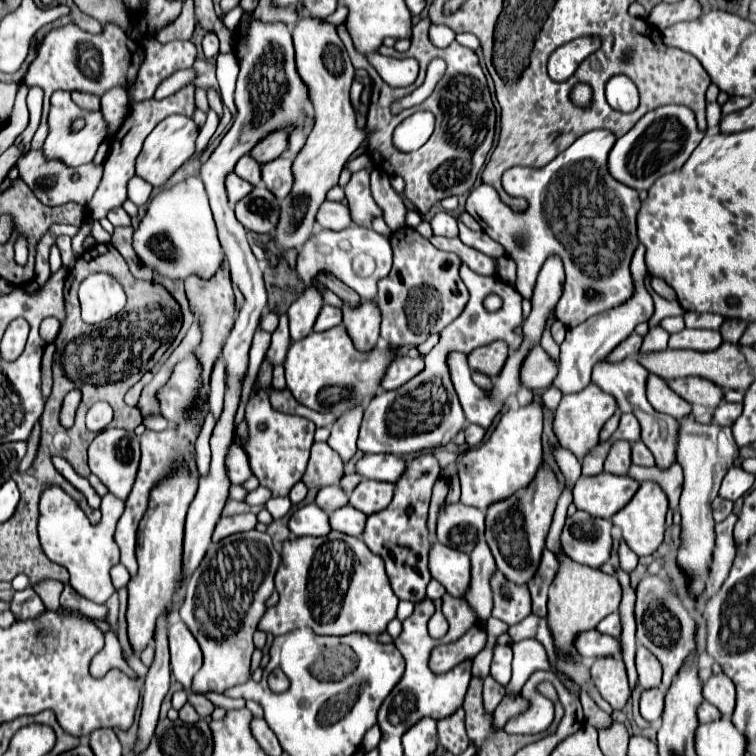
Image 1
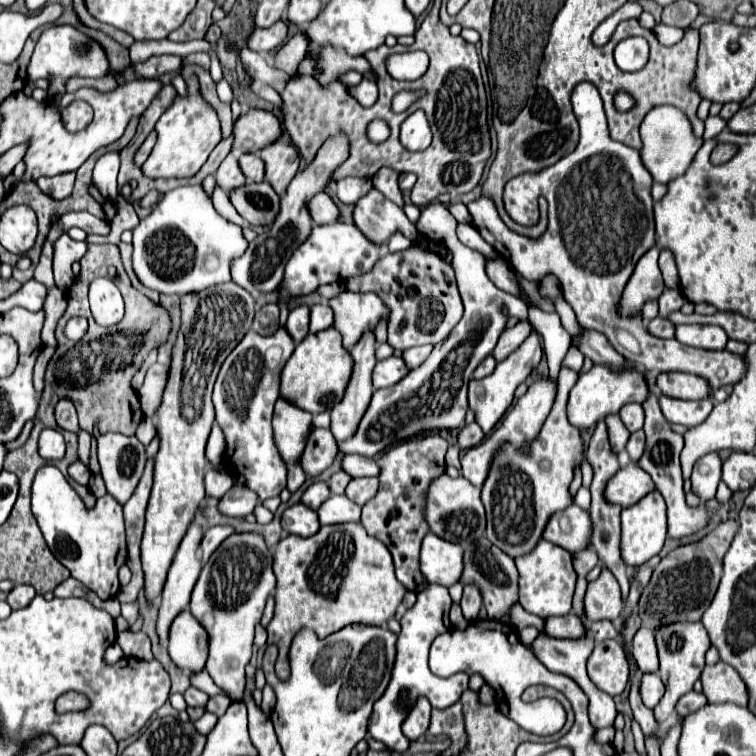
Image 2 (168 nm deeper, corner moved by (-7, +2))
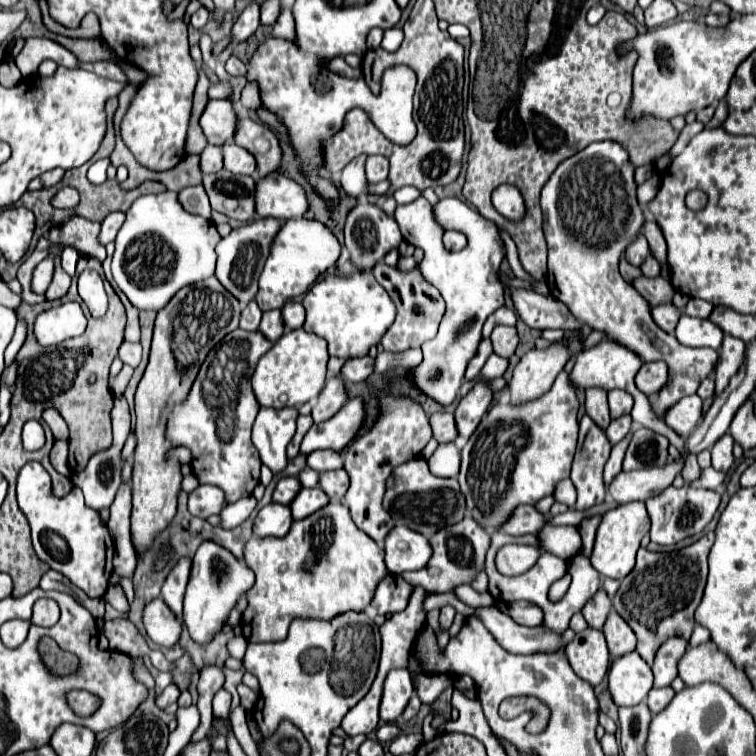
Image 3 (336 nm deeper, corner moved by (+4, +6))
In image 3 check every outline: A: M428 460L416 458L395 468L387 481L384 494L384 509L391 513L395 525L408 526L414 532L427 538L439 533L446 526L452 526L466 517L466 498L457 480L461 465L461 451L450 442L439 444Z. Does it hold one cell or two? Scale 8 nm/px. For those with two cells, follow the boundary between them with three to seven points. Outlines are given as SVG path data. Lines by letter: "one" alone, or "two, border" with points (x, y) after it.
A: two, border (427, 460), (428, 468), (439, 477), (456, 477)

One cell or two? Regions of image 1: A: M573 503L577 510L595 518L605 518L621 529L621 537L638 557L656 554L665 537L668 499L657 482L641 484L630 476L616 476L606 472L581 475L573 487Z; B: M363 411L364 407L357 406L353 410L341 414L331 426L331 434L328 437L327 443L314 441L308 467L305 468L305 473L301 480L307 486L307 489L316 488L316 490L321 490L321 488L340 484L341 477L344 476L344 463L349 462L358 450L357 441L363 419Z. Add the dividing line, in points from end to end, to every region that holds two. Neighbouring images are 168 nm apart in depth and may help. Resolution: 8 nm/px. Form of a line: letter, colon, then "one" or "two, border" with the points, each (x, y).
A: two, border (639, 484), (631, 498), (611, 520)
B: two, border (327, 442), (336, 452), (344, 462)

